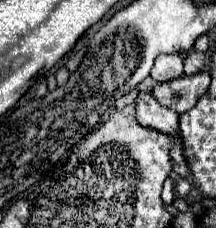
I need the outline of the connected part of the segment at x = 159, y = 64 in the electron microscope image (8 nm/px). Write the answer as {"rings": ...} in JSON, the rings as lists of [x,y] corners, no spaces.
{"rings":[[[159,55],[155,65],[153,65],[153,71],[151,71],[151,77],[155,81],[171,81],[175,77],[181,77],[183,73],[183,57],[181,55]]]}

